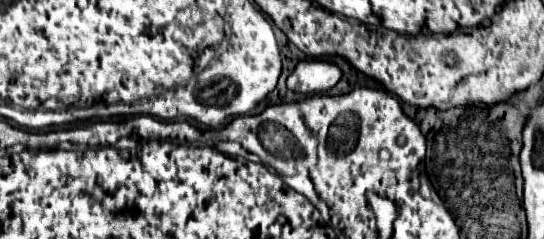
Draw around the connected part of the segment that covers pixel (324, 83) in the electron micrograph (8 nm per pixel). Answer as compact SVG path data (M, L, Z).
M301 61L295 71L287 77L287 89L297 91L301 95L325 93L341 79L341 71L337 65L327 61Z

